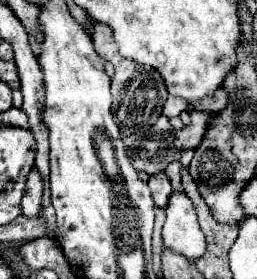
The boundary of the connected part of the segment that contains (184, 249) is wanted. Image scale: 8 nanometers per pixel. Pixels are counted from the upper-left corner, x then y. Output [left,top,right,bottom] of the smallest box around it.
[162,193,206,261]

